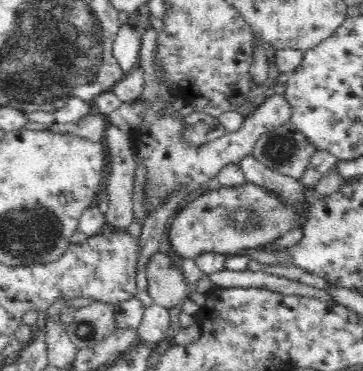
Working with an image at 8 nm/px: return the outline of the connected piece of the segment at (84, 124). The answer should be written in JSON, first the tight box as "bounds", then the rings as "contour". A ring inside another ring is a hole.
{"bounds":[46,111,108,143],"contour":[[[92,111],[90,115],[83,117],[79,123],[49,125],[46,131],[51,131],[61,135],[74,135],[90,141],[91,143],[99,143],[103,141],[105,129],[108,123],[106,117]]]}

